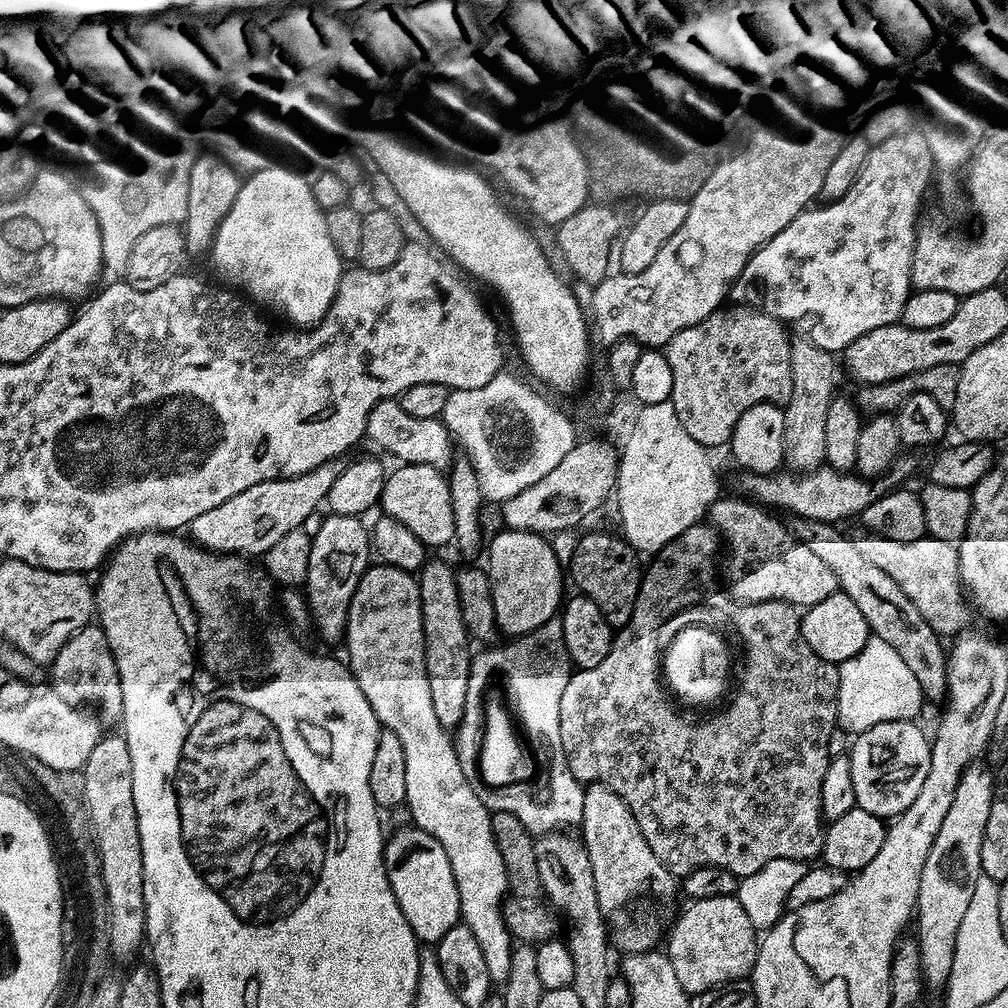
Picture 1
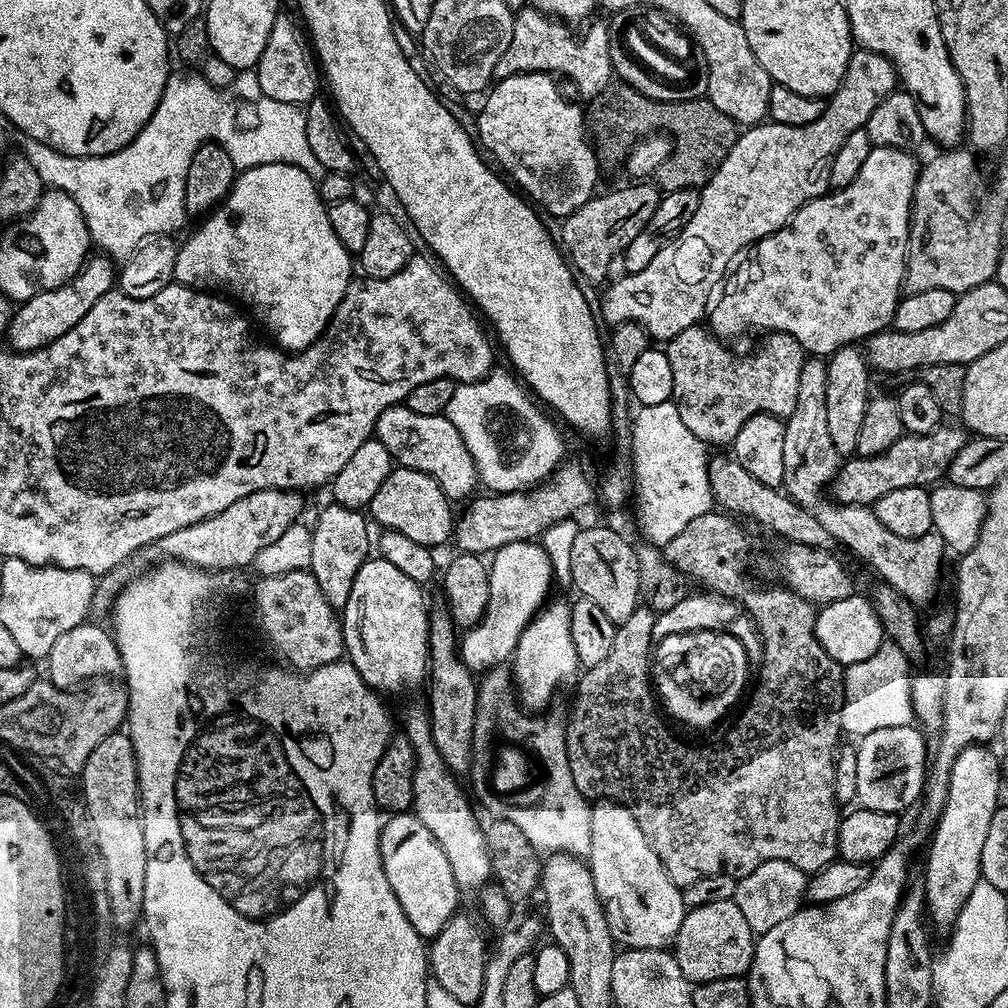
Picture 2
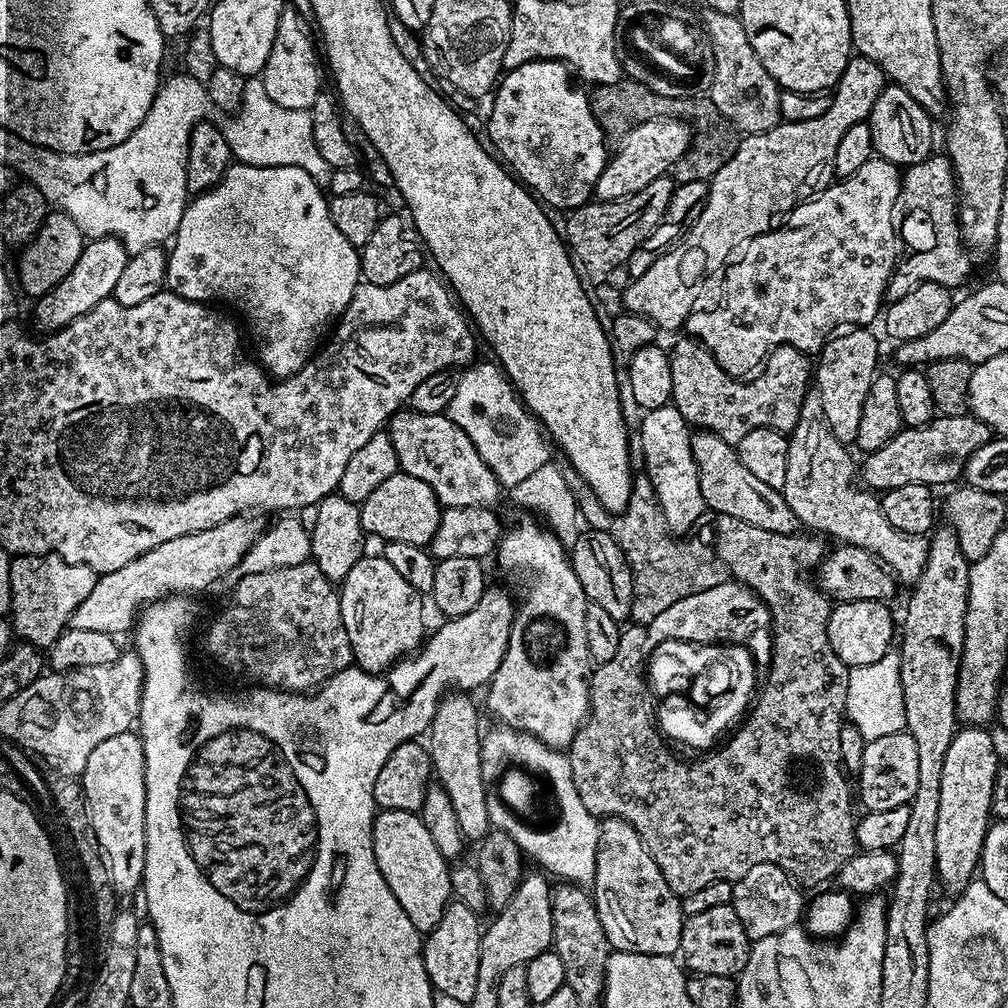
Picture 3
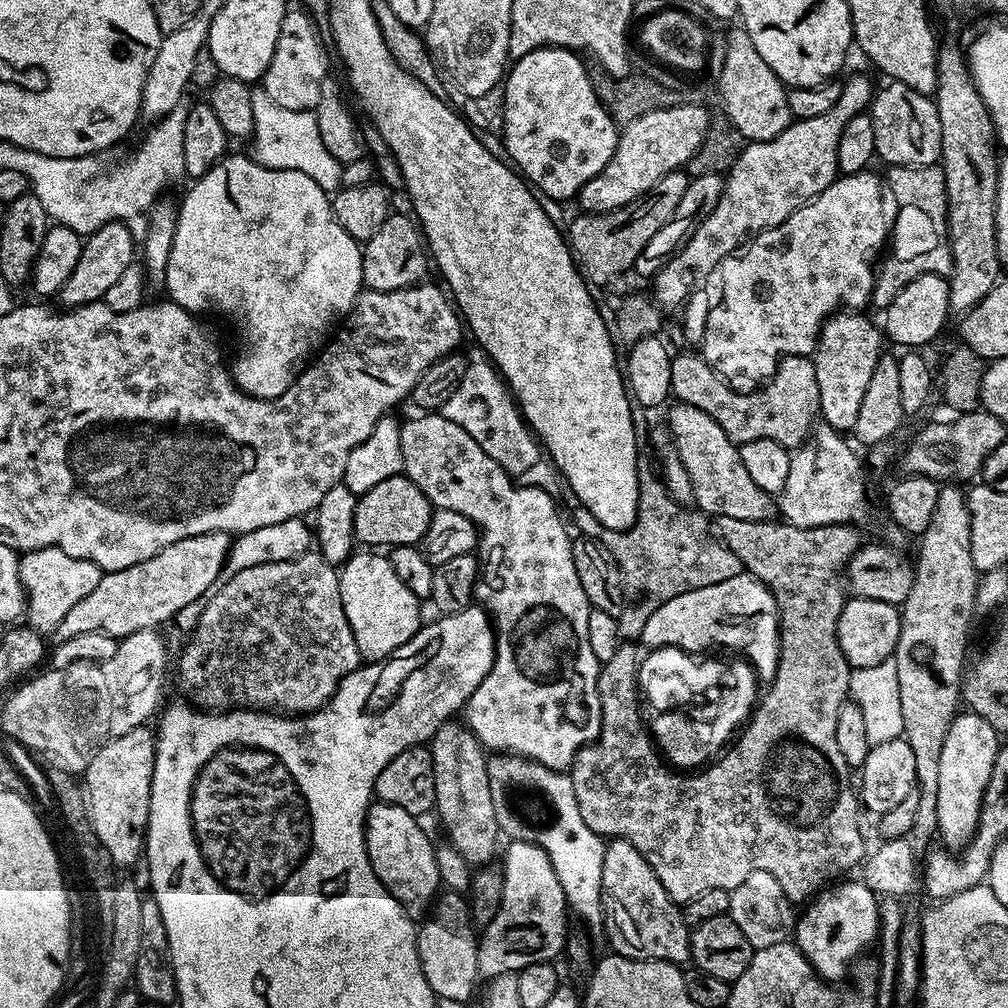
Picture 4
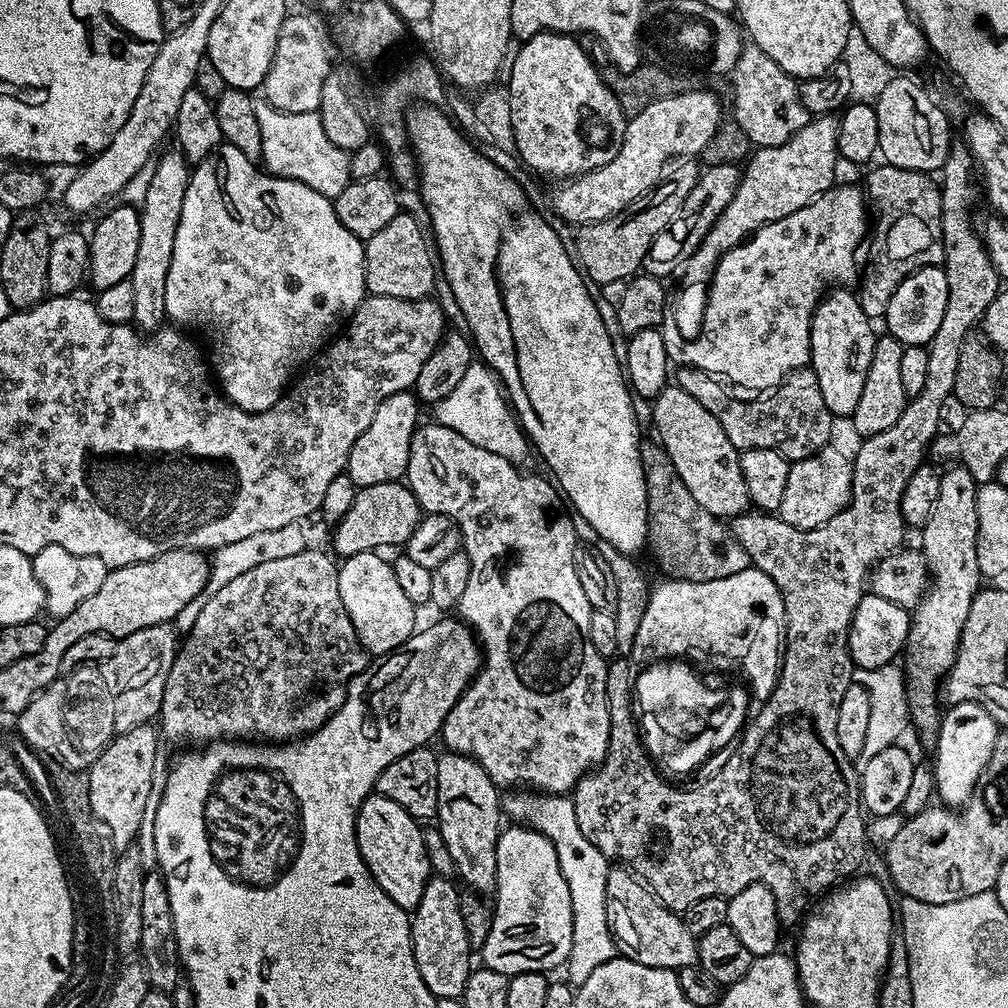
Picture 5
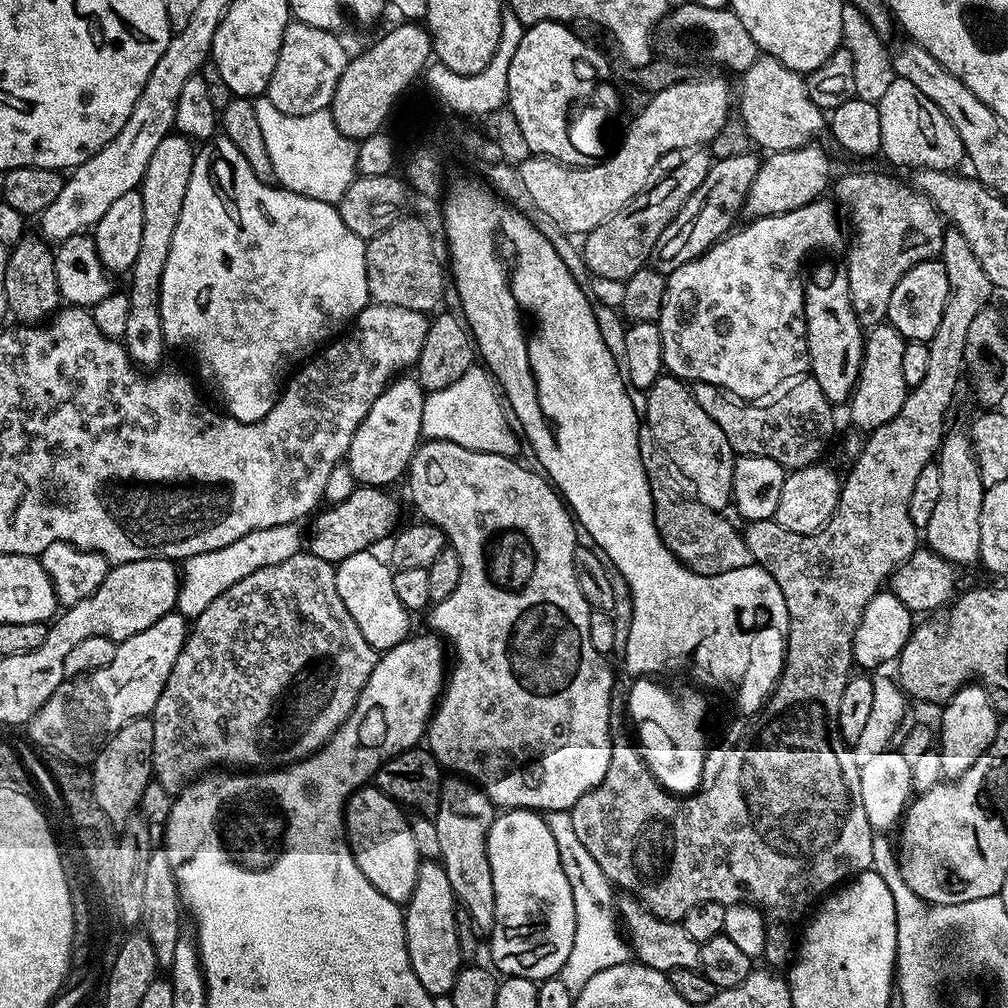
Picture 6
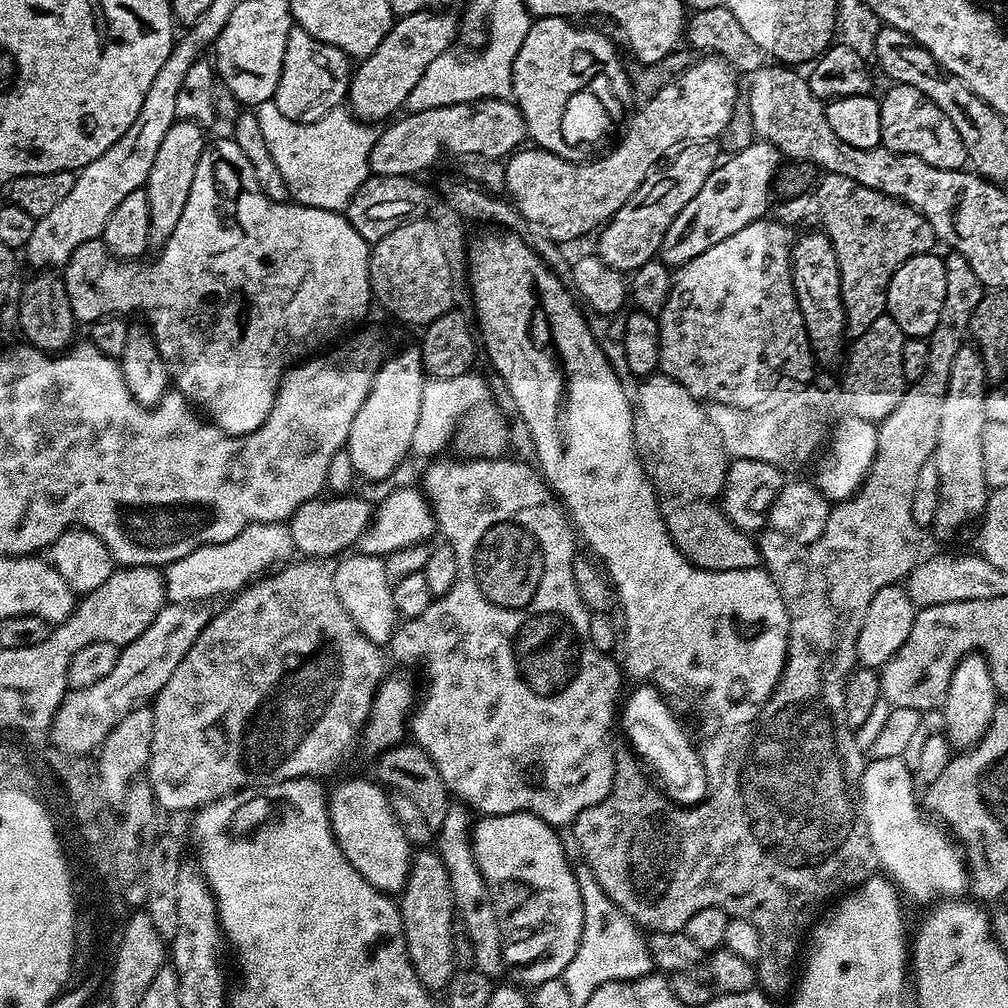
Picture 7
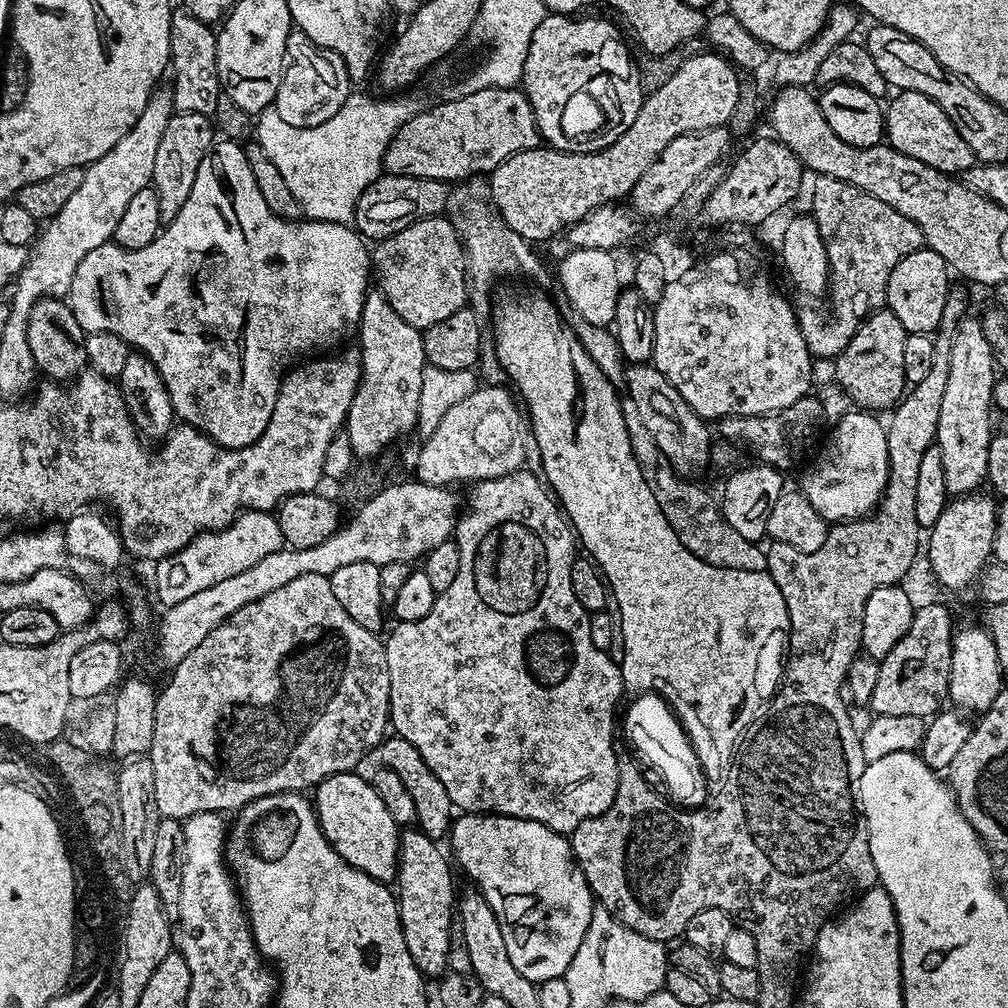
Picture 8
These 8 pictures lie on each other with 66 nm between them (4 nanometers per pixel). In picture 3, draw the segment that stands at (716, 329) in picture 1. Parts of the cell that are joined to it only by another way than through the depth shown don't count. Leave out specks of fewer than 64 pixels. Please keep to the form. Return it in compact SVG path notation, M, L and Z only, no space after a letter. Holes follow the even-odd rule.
M687 339L670 348L668 361L672 379L671 403L689 425L718 434L718 438L733 446L742 442L750 430L758 428L792 433L798 414L802 414L802 402L814 380L814 368L805 353L789 344L780 344L768 353L766 363L755 375L744 379L729 376L722 370L699 339Z

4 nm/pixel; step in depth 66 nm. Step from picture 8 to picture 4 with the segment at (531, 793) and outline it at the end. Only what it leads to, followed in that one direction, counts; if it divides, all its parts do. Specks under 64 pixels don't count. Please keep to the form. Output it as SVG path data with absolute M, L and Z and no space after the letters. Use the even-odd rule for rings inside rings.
M416 414L416 415L420 415L420 416L416 416L416 417L414 417L414 418L413 418L413 420L408 420L408 421L407 421L407 420L406 420L406 419L405 419L405 420L404 420L404 421L403 421L403 423L401 423L401 425L400 425L400 433L401 433L401 434L402 434L402 462L403 462L403 463L404 463L404 470L403 470L403 475L405 475L405 476L408 476L408 477L410 477L410 478L411 478L411 479L412 479L412 481L413 481L413 482L415 482L415 483L416 483L416 484L417 484L417 486L419 486L419 488L420 488L420 489L421 489L421 490L422 490L422 494L426 494L426 498L427 498L427 499L428 499L428 500L429 500L429 501L430 501L430 503L431 503L431 504L432 504L432 506L433 506L433 509L437 509L437 508L445 508L445 509L446 509L446 510L458 510L458 514L466 514L466 518L470 518L470 522L474 522L474 523L475 523L475 524L476 524L476 527L477 527L477 529L478 529L478 572L479 572L479 575L480 575L480 576L481 576L481 577L482 577L482 578L480 578L480 579L477 579L477 581L476 581L476 595L475 595L475 599L476 599L476 600L477 600L477 601L478 601L478 604L479 604L479 607L481 607L481 608L483 608L483 609L484 609L484 611L485 611L485 612L487 612L487 613L488 613L488 615L489 615L489 617L490 617L490 619L491 619L491 621L492 621L492 623L493 623L493 625L494 625L494 627L495 627L495 630L496 630L496 657L495 657L495 658L494 658L494 662L493 662L493 663L492 663L492 669L491 669L491 670L490 670L490 674L486 674L486 678L482 678L482 686L478 686L478 690L474 690L474 694L470 694L470 698L469 698L469 699L468 699L468 701L467 701L467 702L466 702L466 703L465 703L465 704L464 704L464 707L463 707L463 709L462 709L462 720L463 720L463 723L464 723L464 724L465 724L465 725L466 725L466 726L467 726L467 728L469 728L469 729L470 729L470 731L472 731L472 733L473 733L473 734L475 734L475 736L476 736L476 737L477 737L477 739L479 739L479 740L480 740L480 742L481 742L481 744L483 744L483 745L484 745L484 747L485 747L485 749L488 749L488 750L491 750L491 751L492 751L492 752L493 752L493 753L496 753L496 754L511 754L511 755L514 755L514 756L525 756L525 758L527 758L527 759L528 759L528 760L533 760L533 761L534 761L534 762L535 762L535 764L541 764L541 765L542 765L542 766L546 766L546 767L547 767L547 768L553 768L553 770L555 770L555 771L556 771L556 772L564 772L564 771L565 771L565 770L568 770L568 769L571 769L571 766L572 766L572 763L573 763L573 762L574 762L574 758L575 758L575 757L576 757L576 755L577 755L577 754L578 754L578 750L579 750L579 749L580 749L580 748L584 748L584 747L586 747L586 745L588 745L588 744L591 744L591 743L593 743L593 742L595 742L595 740L596 740L596 739L597 739L597 738L598 738L598 734L599 734L599 733L600 733L600 723L601 723L601 722L602 722L602 710L601 710L601 709L600 709L600 699L599 699L599 698L598 698L598 678L599 678L599 677L600 677L600 665L601 665L601 663L600 663L600 660L599 660L599 659L598 659L598 658L594 658L594 650L593 650L593 648L591 648L591 646L590 646L590 614L591 614L591 613L592 613L592 610L593 610L593 607L592 607L592 605L591 605L591 604L589 604L589 602L588 602L588 599L587 599L587 598L586 598L586 590L582 590L582 582L578 582L578 570L574 570L574 558L573 558L573 557L572 557L572 546L573 546L573 543L574 543L574 540L573 540L573 537L571 537L571 538L570 538L570 537L568 537L568 528L569 528L569 525L568 525L568 524L567 524L567 523L566 523L566 520L565 520L565 524L566 524L566 525L564 525L564 520L563 520L563 518L562 518L562 517L560 517L560 512L559 512L559 510L558 510L558 509L556 509L556 504L555 504L555 502L554 502L554 501L552 501L552 496L551 496L551 494L550 494L550 493L548 493L548 492L547 492L547 490L546 490L546 489L544 489L544 488L519 488L519 486L518 486L518 485L516 485L516 484L519 484L519 483L517 483L517 481L516 481L516 480L515 480L515 479L513 479L513 477L511 477L511 476L509 476L509 475L508 475L508 472L507 472L507 471L506 471L506 470L502 470L502 466L498 466L498 462L494 462L494 458L490 458L490 454L486 454L486 450L482 450L482 446L478 446L478 442L474 442L474 438L470 438L470 434L466 434L466 430L462 430L462 426L458 426L458 425L457 425L457 424L455 424L455 423L454 423L454 422L450 422L450 418L446 418L446 417L445 417L445 416L444 416L444 415L442 415L442 414Z

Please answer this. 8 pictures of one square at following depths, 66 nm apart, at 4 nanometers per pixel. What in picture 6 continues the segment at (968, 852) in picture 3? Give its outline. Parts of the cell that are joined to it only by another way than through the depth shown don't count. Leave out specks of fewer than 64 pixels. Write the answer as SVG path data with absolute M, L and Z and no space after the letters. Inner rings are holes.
M969 682L956 691L956 695L943 705L940 716L940 744L938 751L942 758L944 776L955 778L961 776L994 742L996 725L998 723L998 709L988 689L976 682Z

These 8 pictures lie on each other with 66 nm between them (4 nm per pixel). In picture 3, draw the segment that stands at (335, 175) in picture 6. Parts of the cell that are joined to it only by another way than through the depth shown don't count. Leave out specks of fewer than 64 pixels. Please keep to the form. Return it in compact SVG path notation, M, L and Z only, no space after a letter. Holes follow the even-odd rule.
M258 78L245 79L245 90L242 94L240 107L234 114L229 115L228 121L223 121L222 127L226 142L230 142L233 157L241 164L250 166L298 166L310 174L317 184L324 186L328 183L330 171L326 158L318 154L318 146L314 146L314 126L312 114L308 110L286 110L286 106L278 106L278 102L270 102L270 94L266 94L266 86Z

